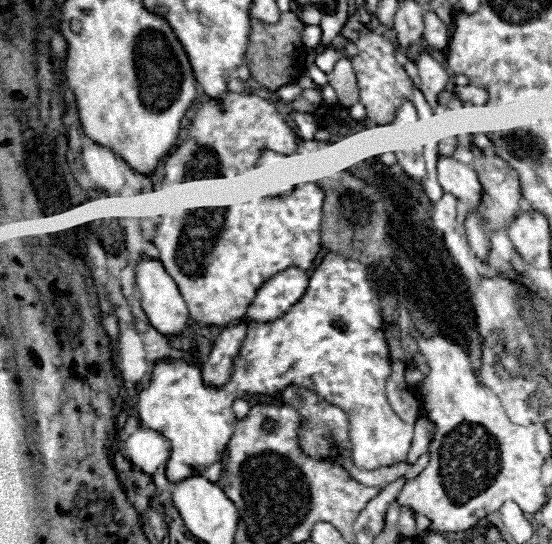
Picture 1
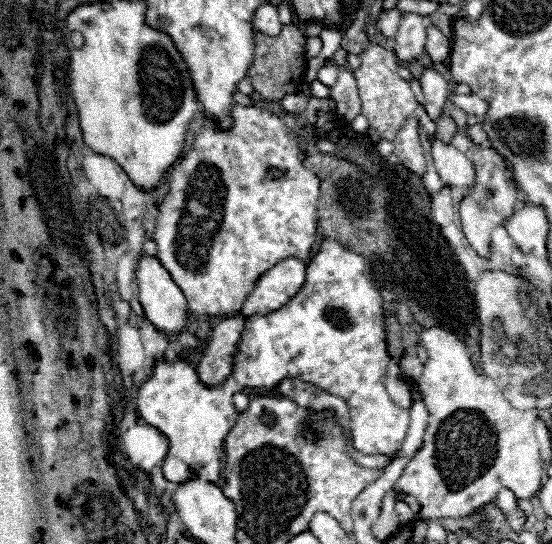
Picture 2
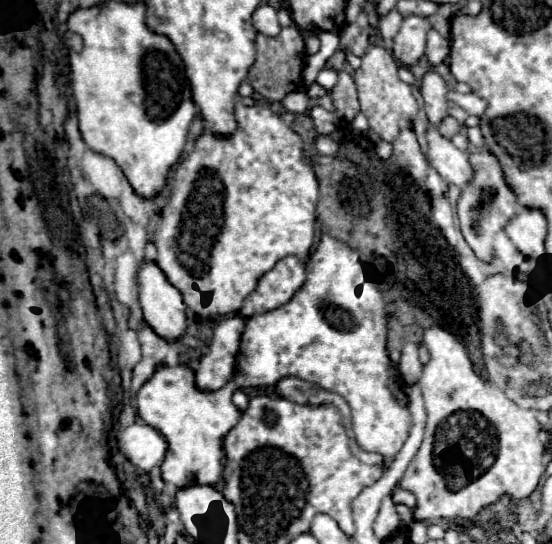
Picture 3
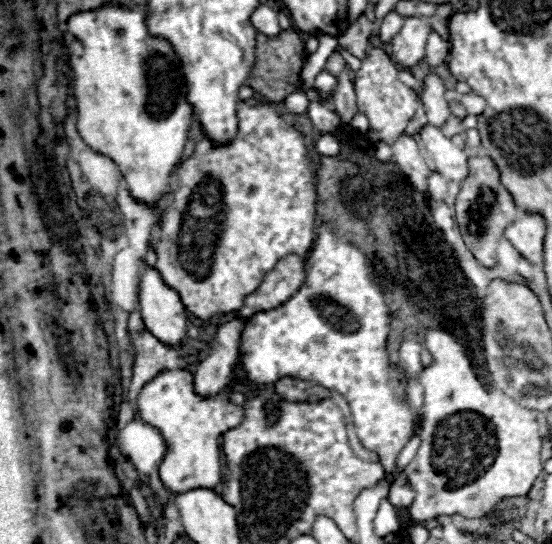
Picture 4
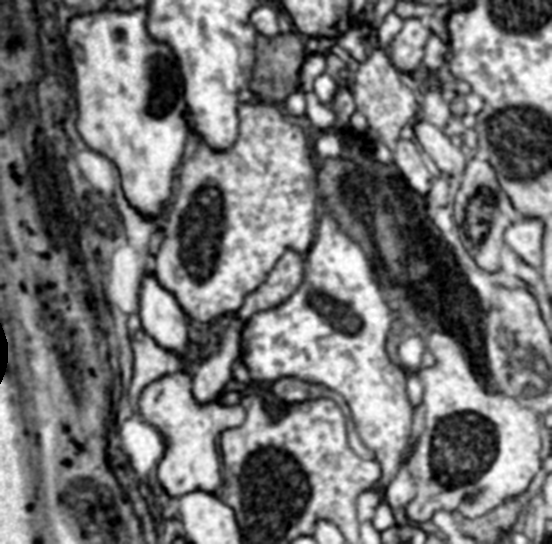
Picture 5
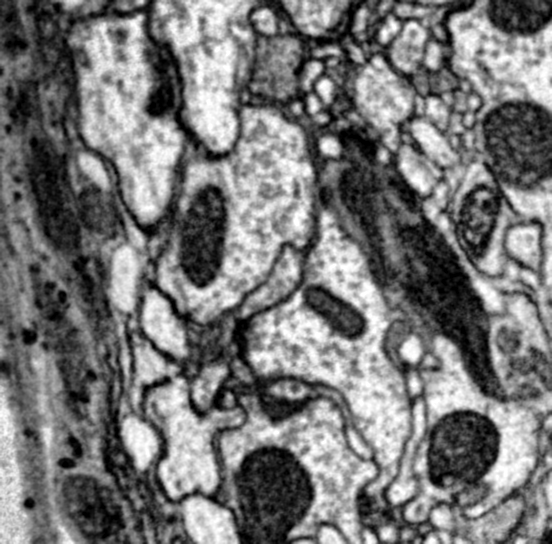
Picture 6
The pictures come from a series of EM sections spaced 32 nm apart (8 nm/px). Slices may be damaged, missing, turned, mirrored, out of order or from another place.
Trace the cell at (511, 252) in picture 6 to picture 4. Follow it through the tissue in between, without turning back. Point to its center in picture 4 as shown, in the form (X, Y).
(527, 236)

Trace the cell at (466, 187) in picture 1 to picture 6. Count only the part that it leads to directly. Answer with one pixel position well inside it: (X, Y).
(433, 143)

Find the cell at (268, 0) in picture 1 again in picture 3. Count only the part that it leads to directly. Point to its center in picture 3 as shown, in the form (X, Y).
(265, 19)

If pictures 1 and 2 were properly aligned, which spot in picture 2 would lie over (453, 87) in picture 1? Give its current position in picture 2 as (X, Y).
(455, 98)

